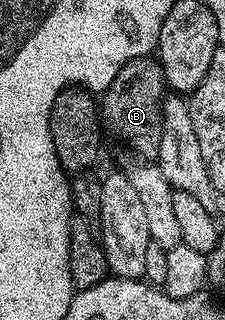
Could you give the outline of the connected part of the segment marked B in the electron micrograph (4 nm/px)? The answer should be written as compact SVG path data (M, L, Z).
M153 55L131 59L102 93L105 94L99 97L99 117L104 128L108 132L110 129L137 156L138 162L156 162L161 142L161 103L167 96L160 61Z

